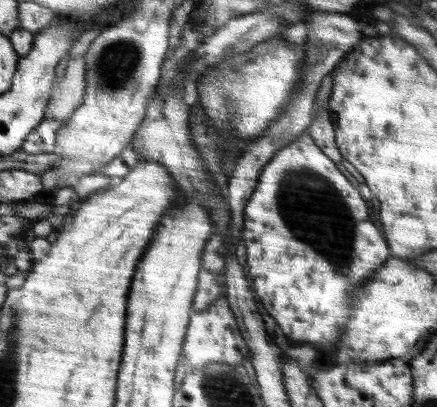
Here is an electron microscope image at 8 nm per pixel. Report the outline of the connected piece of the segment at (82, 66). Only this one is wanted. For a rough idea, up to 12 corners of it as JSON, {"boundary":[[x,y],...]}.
{"boundary":[[85,55],[54,80],[45,117],[69,118],[87,89]]}

